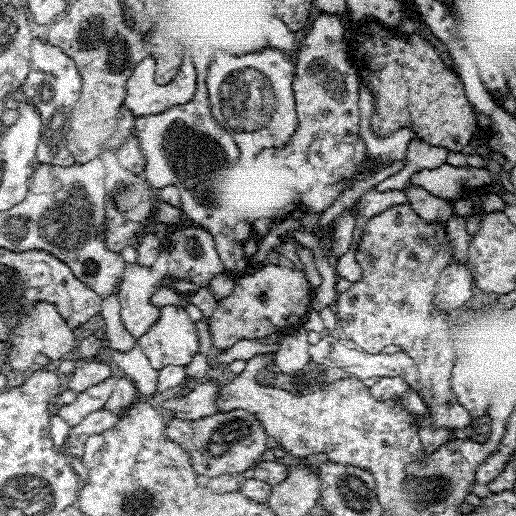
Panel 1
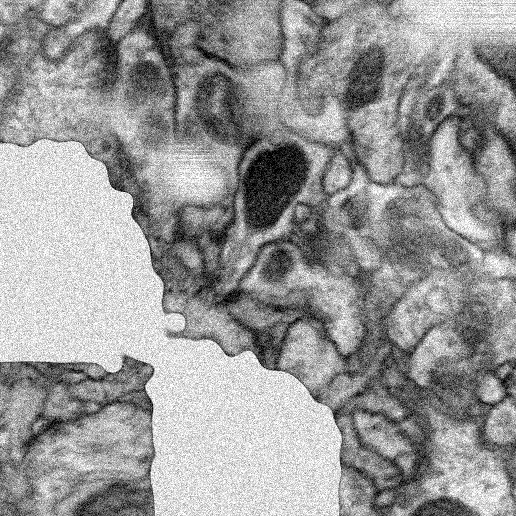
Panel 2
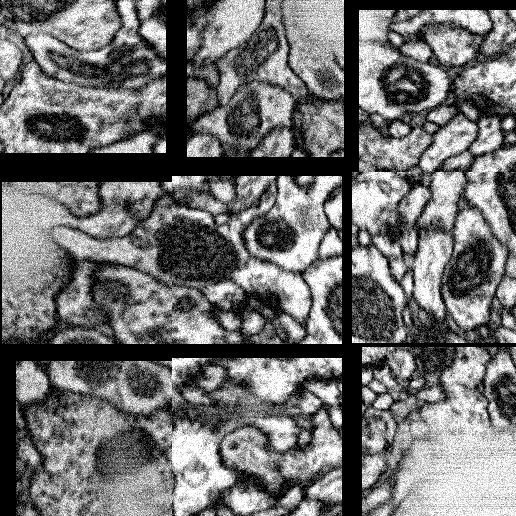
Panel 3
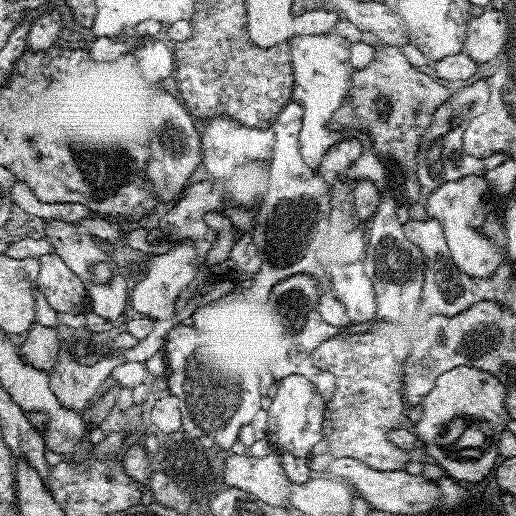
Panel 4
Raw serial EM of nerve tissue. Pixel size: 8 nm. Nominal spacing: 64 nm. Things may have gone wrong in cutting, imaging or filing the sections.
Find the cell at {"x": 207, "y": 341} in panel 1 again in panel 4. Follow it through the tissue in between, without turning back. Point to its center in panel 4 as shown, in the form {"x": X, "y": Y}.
{"x": 260, "y": 422}

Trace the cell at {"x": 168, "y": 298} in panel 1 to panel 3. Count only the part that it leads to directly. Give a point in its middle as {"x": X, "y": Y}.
{"x": 332, "y": 243}

